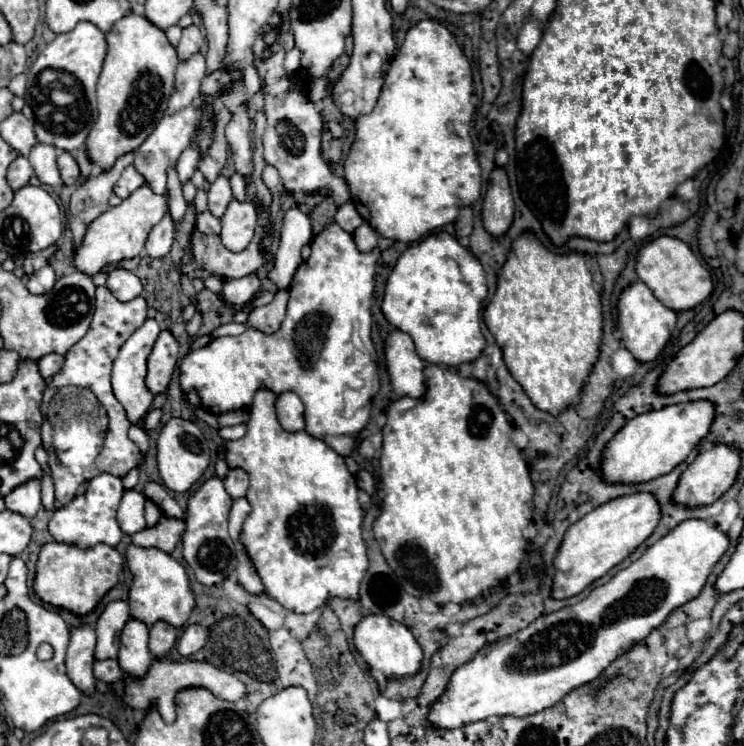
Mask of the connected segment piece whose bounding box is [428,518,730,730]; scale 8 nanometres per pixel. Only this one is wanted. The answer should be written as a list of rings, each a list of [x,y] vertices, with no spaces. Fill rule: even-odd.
[[[698,518],[684,520],[680,526],[676,526],[676,530],[652,544],[636,562],[620,570],[608,584],[596,586],[576,606],[562,608],[554,614],[546,614],[530,626],[526,626],[524,630],[518,630],[512,636],[488,644],[484,648],[484,654],[476,654],[474,660],[466,662],[452,674],[442,698],[438,698],[438,702],[432,704],[428,720],[436,728],[454,730],[470,722],[486,720],[490,716],[528,716],[558,704],[574,688],[590,680],[596,680],[610,666],[610,662],[626,654],[634,644],[638,644],[654,628],[658,628],[672,610],[696,598],[702,586],[706,584],[714,564],[722,558],[728,546],[728,534],[722,532],[716,524]]]

